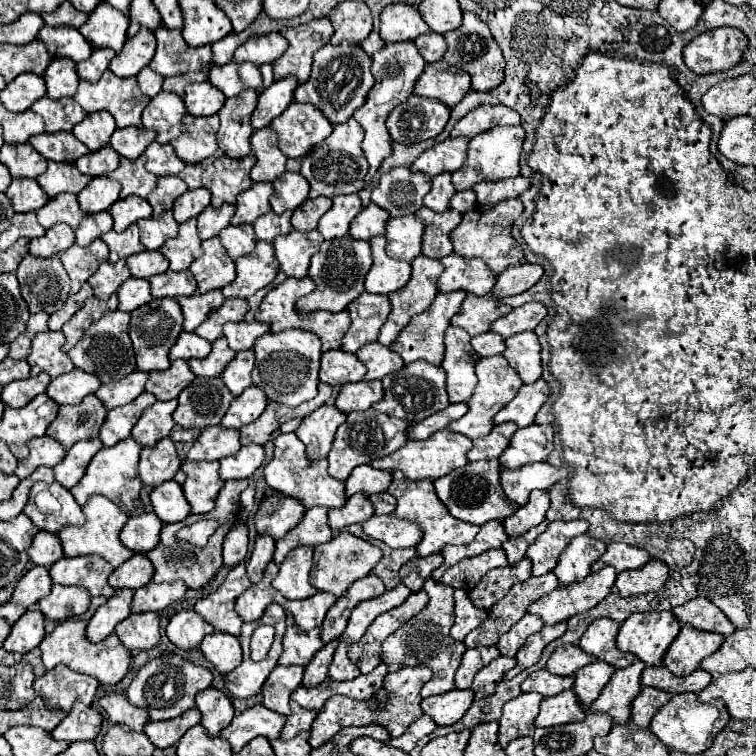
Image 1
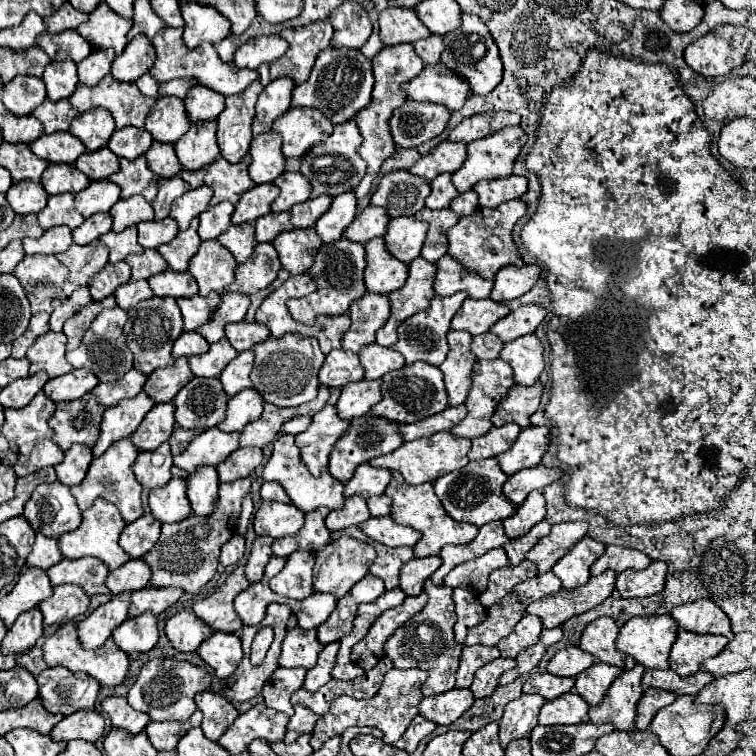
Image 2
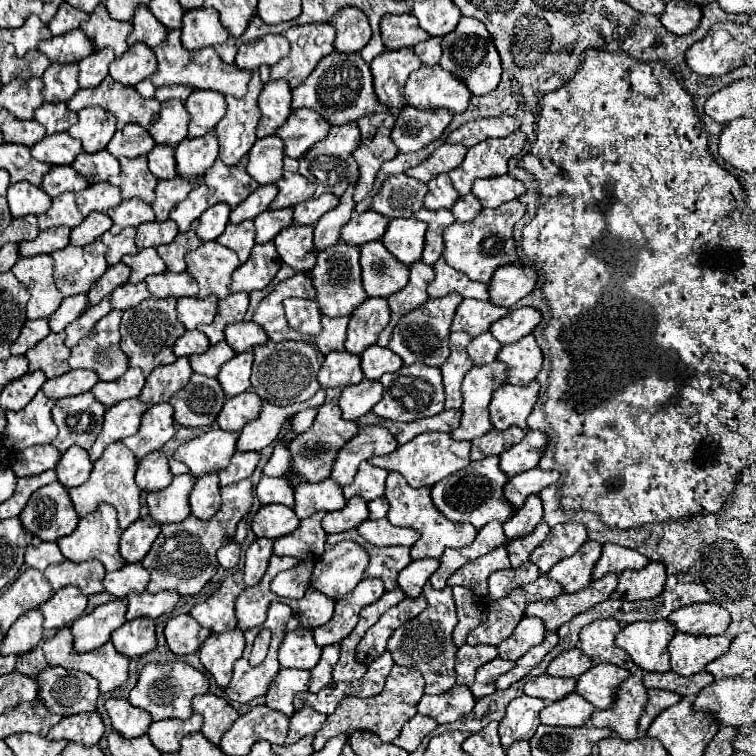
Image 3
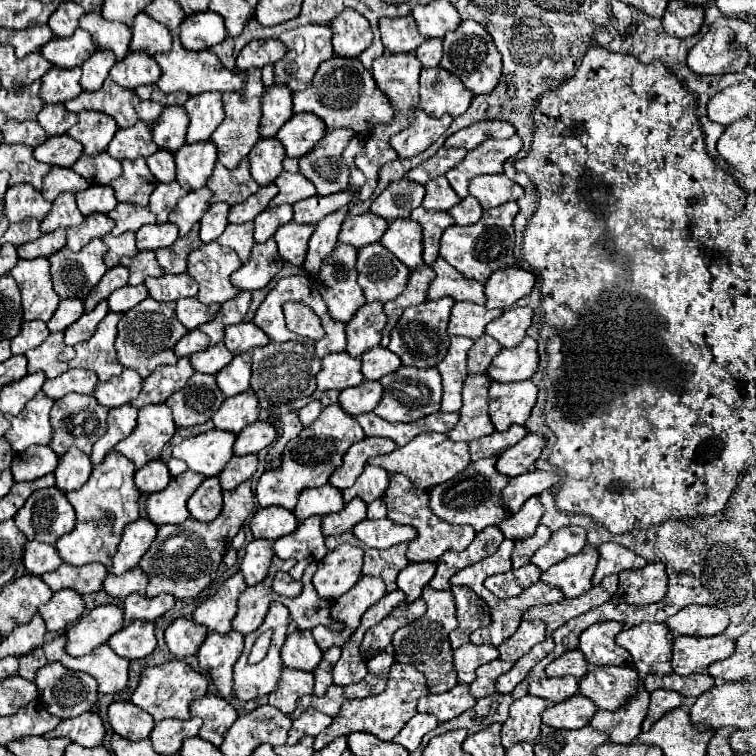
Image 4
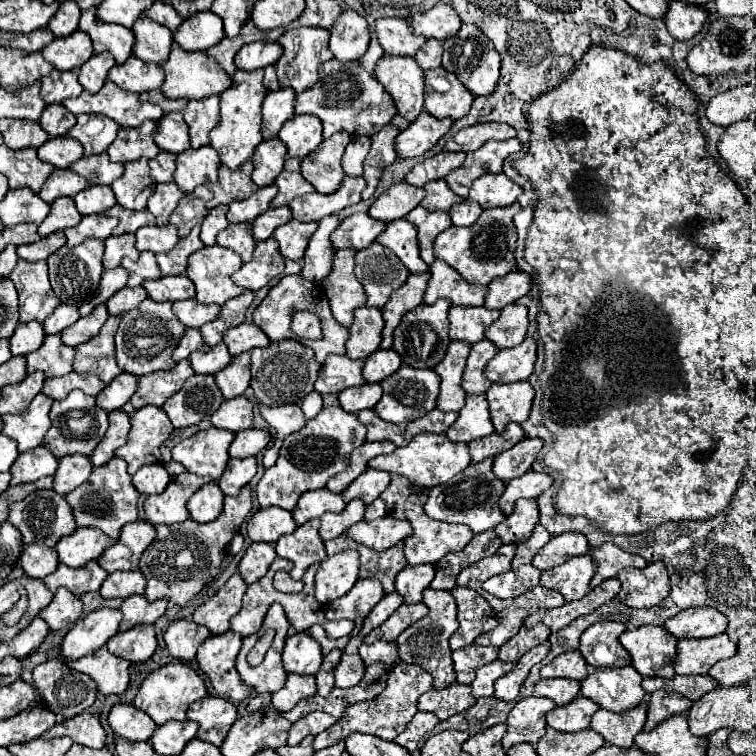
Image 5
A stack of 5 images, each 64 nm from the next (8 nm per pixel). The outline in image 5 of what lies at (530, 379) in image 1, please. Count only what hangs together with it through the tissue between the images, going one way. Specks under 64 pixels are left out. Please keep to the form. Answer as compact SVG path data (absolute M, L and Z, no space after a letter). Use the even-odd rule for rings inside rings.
M528 336L516 348L500 350L486 364L484 376L490 382L498 382L498 384L528 380L528 376L534 372L534 362L536 362L536 340Z

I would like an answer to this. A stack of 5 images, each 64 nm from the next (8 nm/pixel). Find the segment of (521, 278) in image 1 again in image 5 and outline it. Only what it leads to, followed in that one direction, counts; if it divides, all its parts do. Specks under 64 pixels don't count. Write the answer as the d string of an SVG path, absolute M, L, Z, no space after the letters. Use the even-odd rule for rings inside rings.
M512 270L506 276L496 276L492 278L492 282L488 284L488 294L486 294L486 308L504 308L506 304L514 304L518 298L522 298L524 294L528 294L532 288L530 284L530 276L520 272L520 270Z

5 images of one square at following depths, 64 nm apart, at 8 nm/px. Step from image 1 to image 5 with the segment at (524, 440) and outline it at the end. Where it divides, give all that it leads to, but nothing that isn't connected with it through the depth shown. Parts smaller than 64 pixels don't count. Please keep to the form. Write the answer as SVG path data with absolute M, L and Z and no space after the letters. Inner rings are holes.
M526 436L512 450L498 454L494 458L494 474L504 482L526 474L532 468L532 462L536 460L542 444L544 444L542 438L528 438Z

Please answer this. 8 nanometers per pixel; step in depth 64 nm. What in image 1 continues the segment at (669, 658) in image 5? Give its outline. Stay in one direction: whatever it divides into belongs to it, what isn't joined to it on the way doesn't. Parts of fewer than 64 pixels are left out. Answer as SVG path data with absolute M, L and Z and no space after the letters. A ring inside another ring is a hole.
M634 612L628 616L618 632L618 648L624 652L632 652L636 658L640 658L646 666L660 666L664 652L670 648L674 638L680 632L680 622L672 612Z

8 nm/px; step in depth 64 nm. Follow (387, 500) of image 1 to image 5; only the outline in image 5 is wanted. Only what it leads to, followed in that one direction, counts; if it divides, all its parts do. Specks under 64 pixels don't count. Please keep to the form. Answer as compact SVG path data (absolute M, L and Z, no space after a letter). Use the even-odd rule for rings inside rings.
M382 498L374 500L372 504L366 506L366 514L364 514L364 520L376 520L376 518L382 518L386 516L386 504L382 502Z

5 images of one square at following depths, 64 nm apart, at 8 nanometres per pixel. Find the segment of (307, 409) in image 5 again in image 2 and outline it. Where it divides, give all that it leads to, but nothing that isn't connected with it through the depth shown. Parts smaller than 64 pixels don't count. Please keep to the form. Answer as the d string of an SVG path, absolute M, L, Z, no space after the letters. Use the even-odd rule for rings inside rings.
M296 416L292 420L288 420L284 426L282 426L282 432L284 434L300 434L308 428L308 422L310 422L310 416Z

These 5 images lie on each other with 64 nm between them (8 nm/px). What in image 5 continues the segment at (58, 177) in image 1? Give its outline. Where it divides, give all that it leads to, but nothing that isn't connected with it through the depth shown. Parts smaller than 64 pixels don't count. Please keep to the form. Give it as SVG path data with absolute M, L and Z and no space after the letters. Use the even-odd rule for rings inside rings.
M56 168L48 180L44 182L42 190L38 192L40 198L48 204L52 204L56 198L60 196L76 196L80 190L84 190L88 186L88 182L84 178L80 178L76 172L68 170L60 170Z

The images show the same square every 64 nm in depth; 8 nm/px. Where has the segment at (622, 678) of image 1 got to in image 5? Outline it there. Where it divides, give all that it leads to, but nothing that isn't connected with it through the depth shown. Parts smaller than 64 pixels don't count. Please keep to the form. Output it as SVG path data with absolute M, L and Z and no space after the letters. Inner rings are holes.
M646 700L638 704L634 710L626 712L608 712L598 710L592 716L592 730L596 730L606 742L616 744L620 748L630 748L634 744L634 736L642 732L646 722Z

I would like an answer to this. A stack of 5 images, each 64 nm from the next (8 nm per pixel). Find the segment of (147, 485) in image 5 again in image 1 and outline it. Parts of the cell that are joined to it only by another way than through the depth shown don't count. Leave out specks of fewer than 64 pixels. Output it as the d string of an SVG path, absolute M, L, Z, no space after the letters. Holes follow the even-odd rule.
M162 438L156 446L142 448L138 474L144 484L160 486L166 480L172 480L178 470L180 470L180 458L170 438Z

